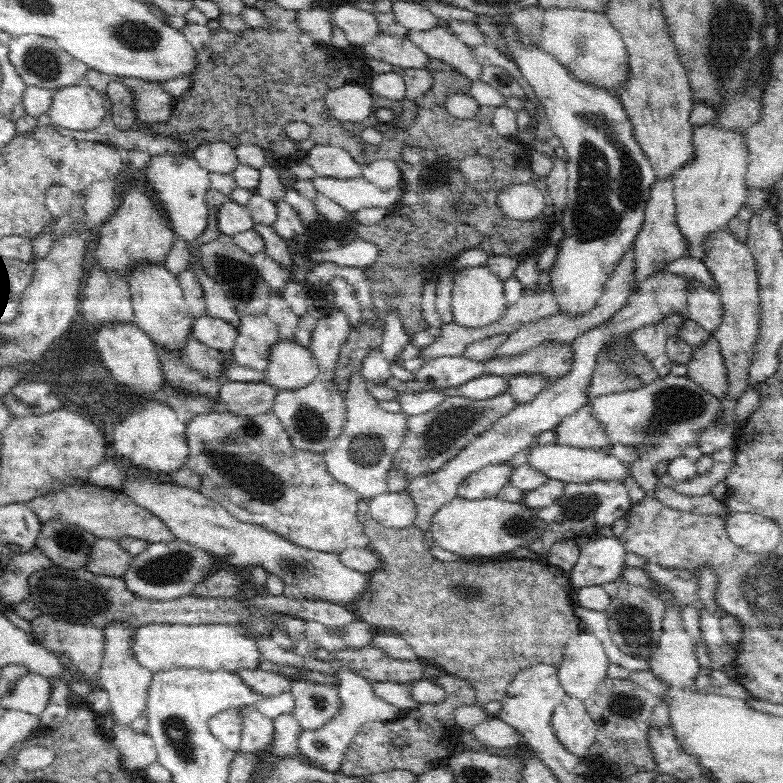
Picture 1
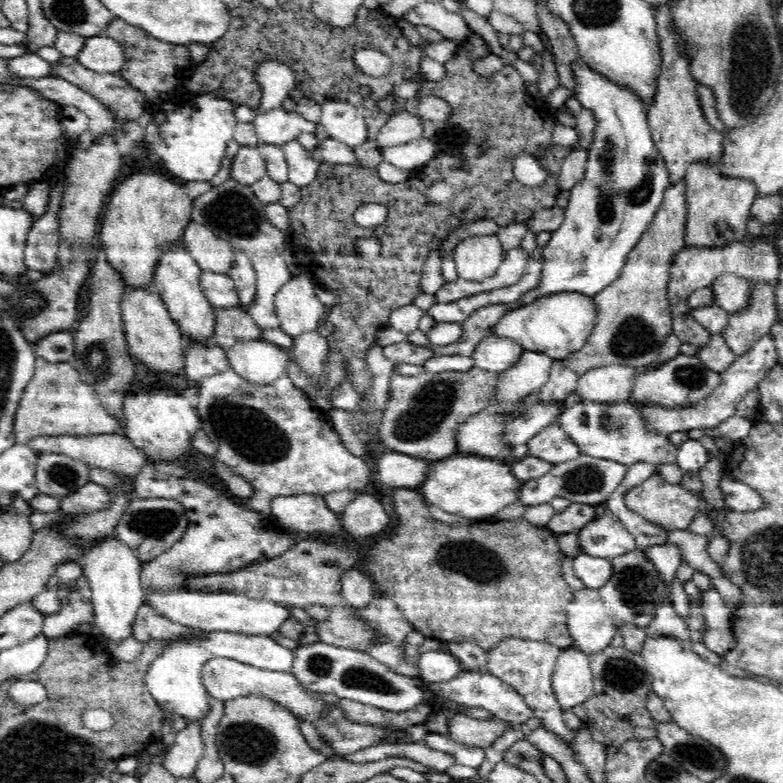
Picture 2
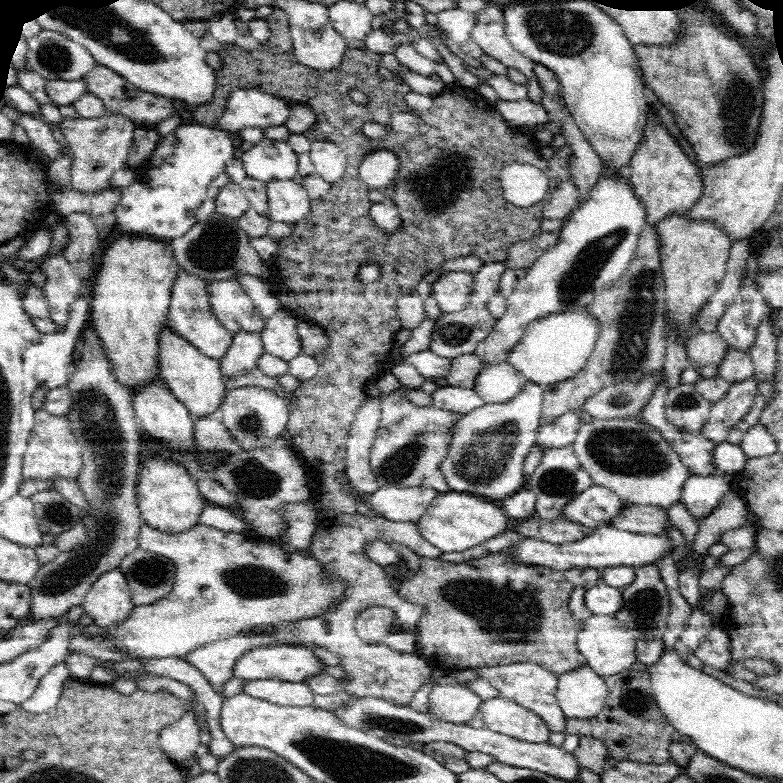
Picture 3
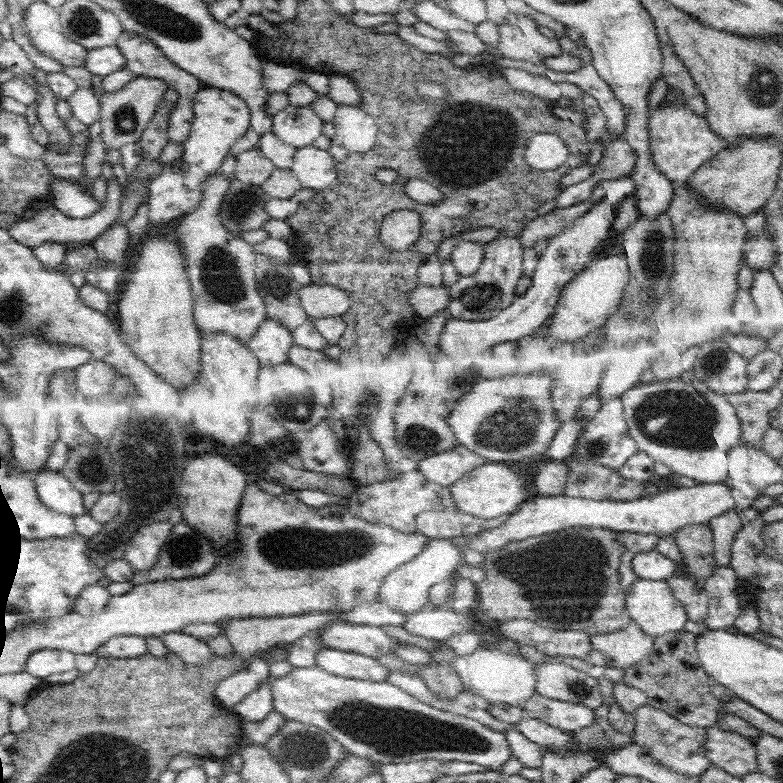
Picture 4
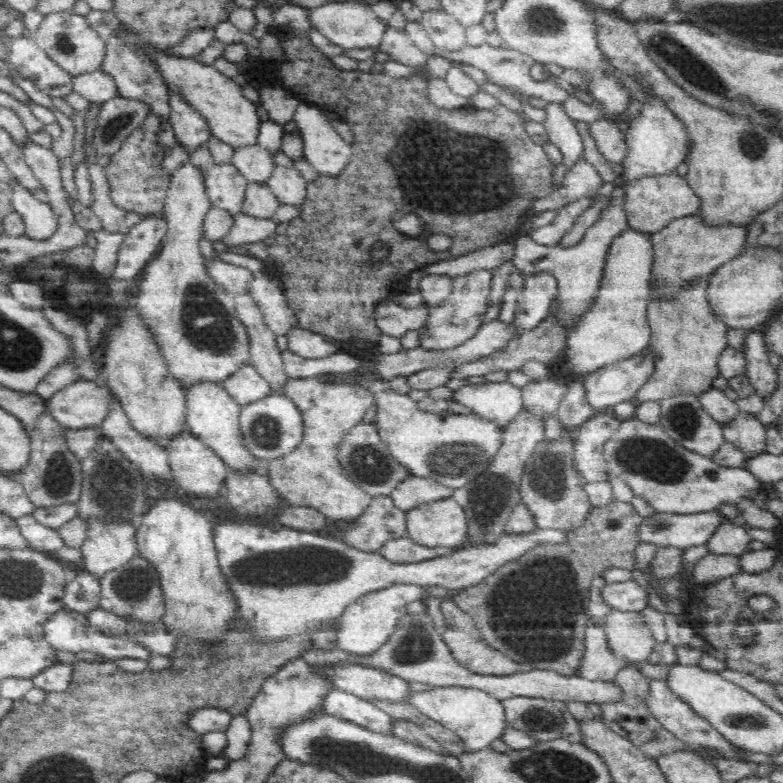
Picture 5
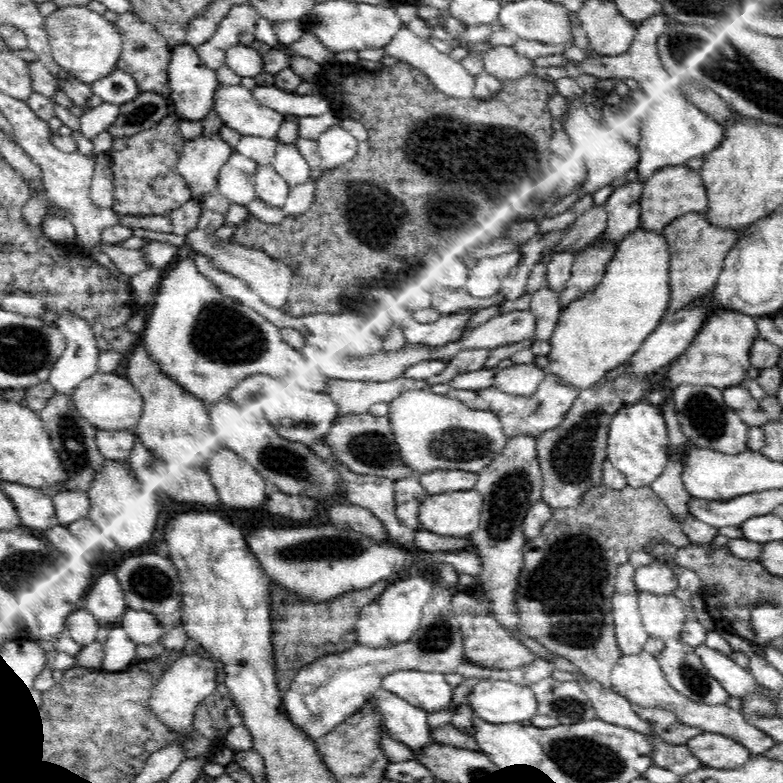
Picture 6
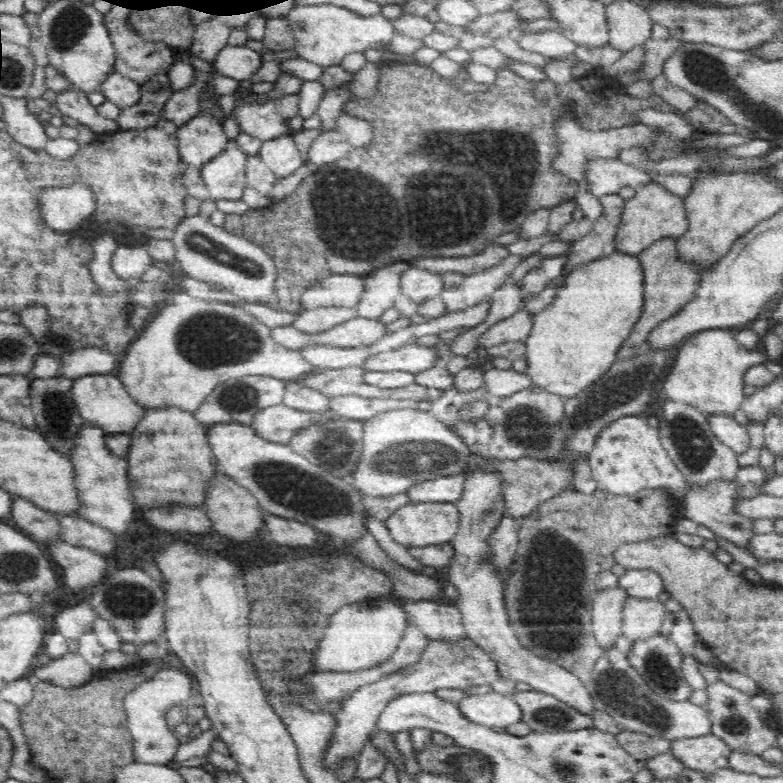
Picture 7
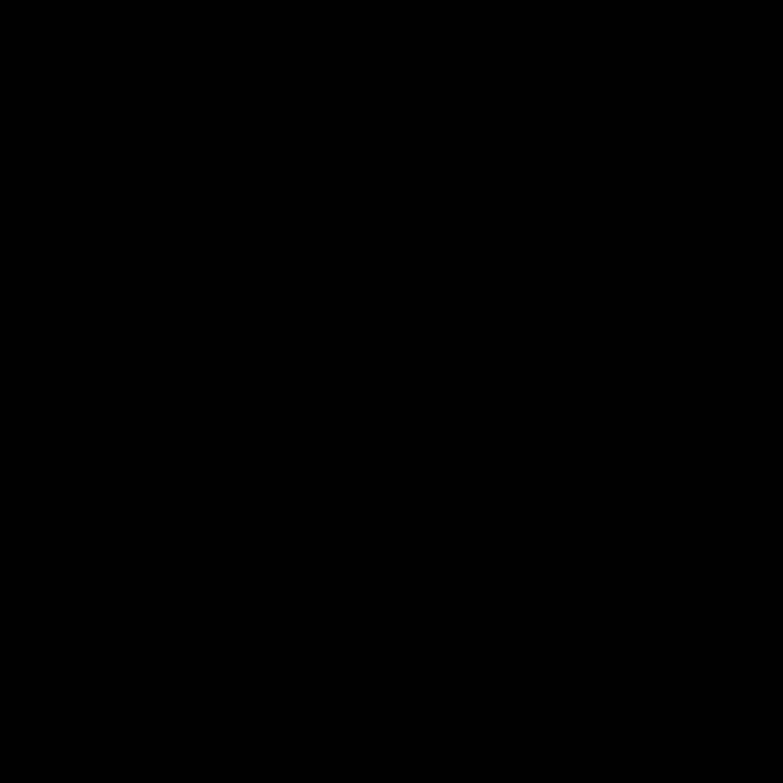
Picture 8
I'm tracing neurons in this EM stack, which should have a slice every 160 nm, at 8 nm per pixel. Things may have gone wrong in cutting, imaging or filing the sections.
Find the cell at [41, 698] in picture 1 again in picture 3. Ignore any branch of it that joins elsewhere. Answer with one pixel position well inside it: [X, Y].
[17, 681]

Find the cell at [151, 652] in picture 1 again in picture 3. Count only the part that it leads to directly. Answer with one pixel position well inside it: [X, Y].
[284, 662]

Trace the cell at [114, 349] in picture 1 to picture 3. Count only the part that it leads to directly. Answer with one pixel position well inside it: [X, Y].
[163, 416]

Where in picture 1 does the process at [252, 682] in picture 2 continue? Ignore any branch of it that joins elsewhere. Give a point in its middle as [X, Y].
[227, 726]

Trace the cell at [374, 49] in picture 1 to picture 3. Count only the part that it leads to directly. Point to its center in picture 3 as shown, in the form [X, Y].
[406, 54]

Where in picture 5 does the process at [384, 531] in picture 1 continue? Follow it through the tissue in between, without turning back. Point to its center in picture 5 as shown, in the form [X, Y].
[551, 637]

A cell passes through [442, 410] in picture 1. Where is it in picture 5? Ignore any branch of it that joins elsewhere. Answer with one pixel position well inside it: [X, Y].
[364, 459]

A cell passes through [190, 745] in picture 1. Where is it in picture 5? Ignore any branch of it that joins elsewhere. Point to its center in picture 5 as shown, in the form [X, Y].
[343, 705]

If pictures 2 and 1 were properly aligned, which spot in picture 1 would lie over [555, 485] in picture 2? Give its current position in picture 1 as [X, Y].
[554, 516]

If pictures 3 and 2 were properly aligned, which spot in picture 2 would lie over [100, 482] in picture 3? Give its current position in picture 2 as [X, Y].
[103, 432]

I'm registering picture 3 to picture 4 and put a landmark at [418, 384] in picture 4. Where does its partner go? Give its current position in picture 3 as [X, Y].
[381, 416]

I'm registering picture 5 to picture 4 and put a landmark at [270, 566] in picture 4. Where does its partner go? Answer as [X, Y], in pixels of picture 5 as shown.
[231, 595]

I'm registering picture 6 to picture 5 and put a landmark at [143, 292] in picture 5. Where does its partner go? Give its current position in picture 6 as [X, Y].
[154, 291]

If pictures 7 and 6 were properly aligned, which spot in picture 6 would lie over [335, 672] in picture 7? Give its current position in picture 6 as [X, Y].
[358, 662]

